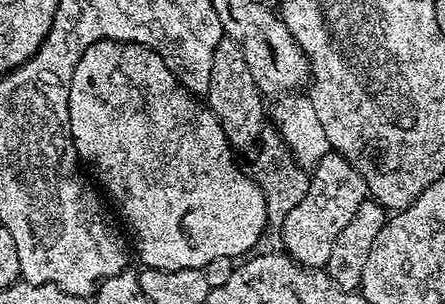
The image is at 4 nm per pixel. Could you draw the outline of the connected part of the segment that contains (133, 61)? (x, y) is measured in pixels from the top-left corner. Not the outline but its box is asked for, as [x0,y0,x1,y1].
[68,40,270,270]

